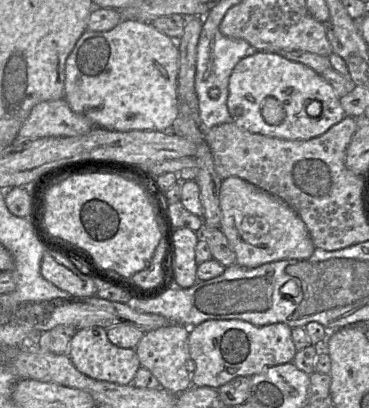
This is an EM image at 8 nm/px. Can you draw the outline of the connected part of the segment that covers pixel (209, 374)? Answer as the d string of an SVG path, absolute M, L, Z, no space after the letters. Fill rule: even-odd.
M207 320L189 327L188 345L195 370L192 386L218 389L236 377L252 377L269 367L290 363L296 355L292 328L284 323L255 326L247 321Z

